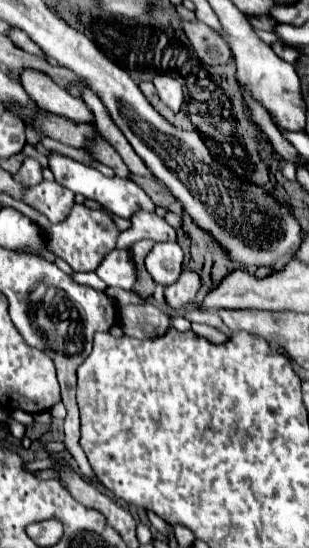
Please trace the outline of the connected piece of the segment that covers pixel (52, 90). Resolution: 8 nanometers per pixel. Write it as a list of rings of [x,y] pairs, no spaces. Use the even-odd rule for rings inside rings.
[[[24,70],[20,74],[20,84],[28,92],[28,96],[46,112],[54,112],[60,116],[66,116],[68,120],[74,120],[74,124],[92,124],[94,114],[84,104],[84,100],[74,98],[70,92],[66,92],[62,86],[58,86],[50,76],[38,72],[38,70]]]

